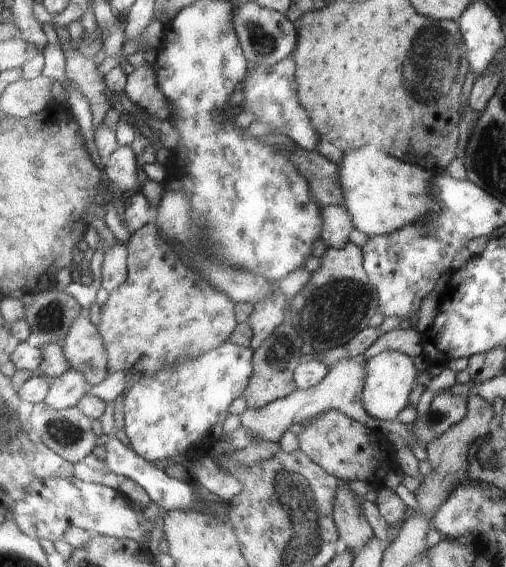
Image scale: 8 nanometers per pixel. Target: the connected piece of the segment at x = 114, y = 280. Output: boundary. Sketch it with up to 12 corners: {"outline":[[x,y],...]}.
{"outline":[[128,245],[105,253],[103,287],[111,294],[128,280]]}

